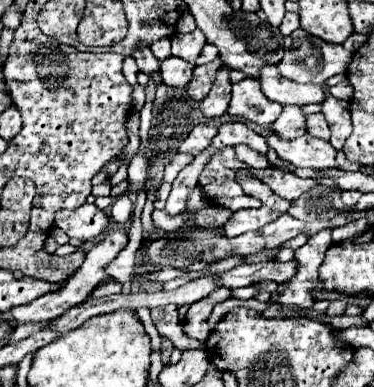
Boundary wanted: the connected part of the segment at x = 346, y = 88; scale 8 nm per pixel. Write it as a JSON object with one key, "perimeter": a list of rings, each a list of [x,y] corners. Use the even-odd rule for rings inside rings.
{"perimeter":[[[348,79],[330,88],[330,93],[339,100],[350,101],[353,97],[354,89]]]}

